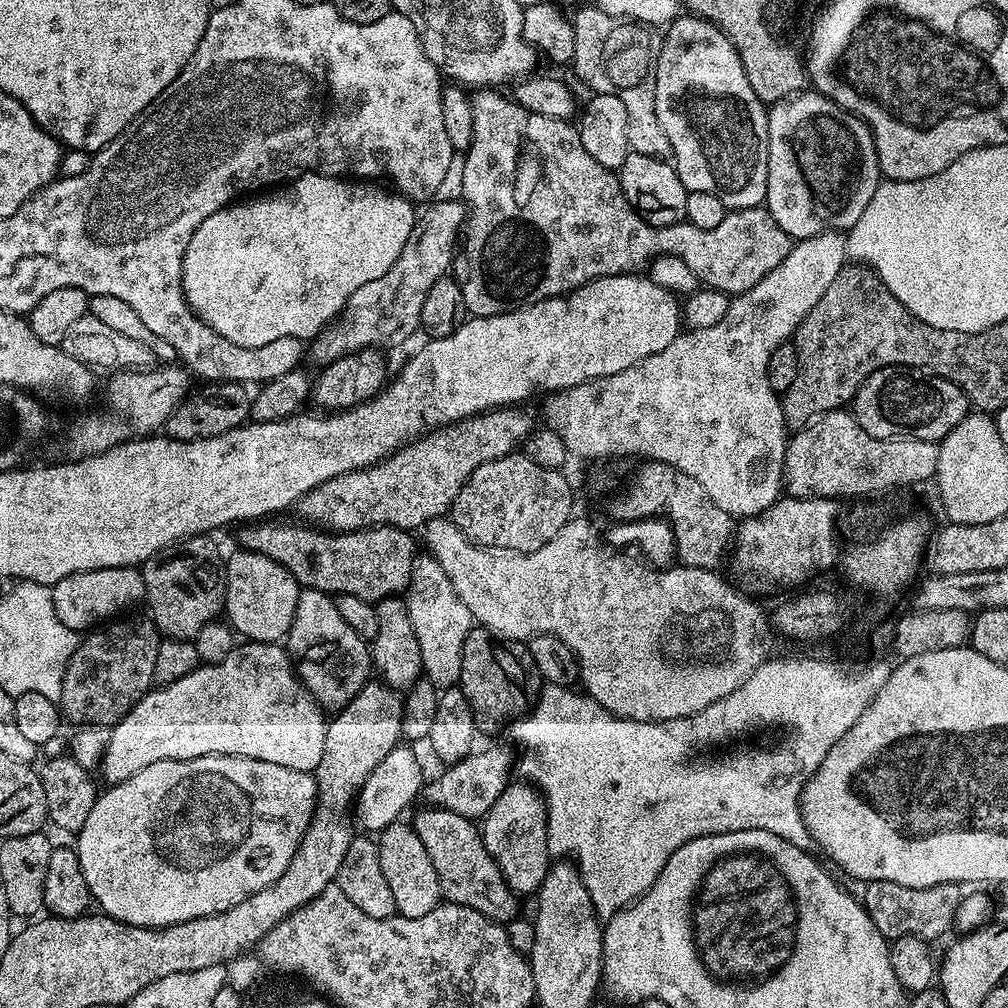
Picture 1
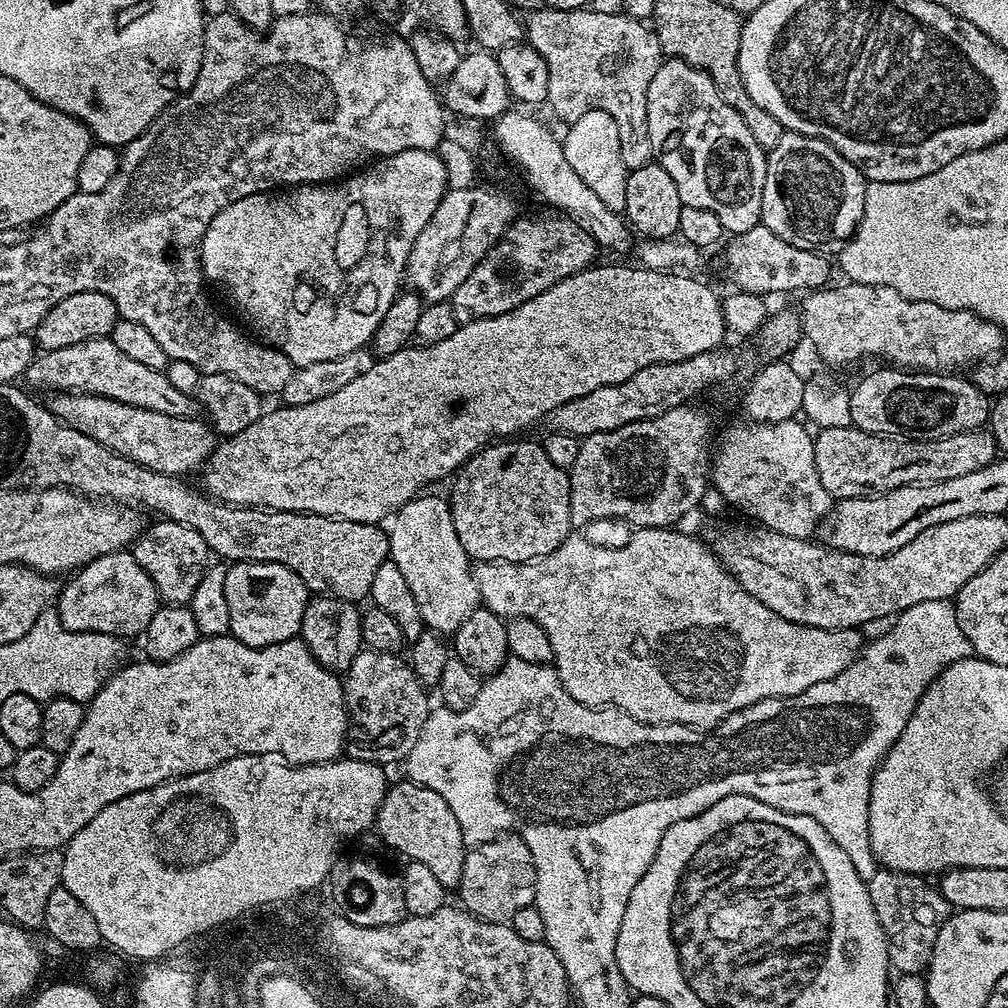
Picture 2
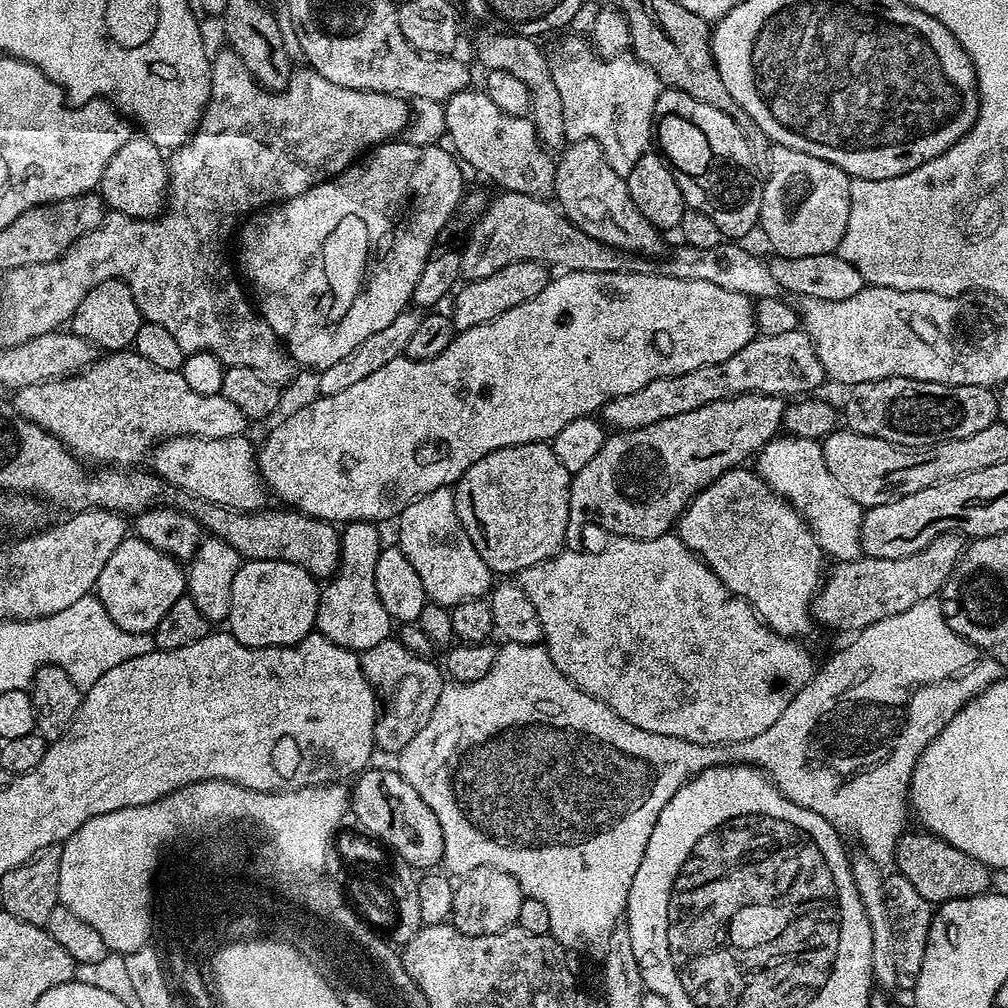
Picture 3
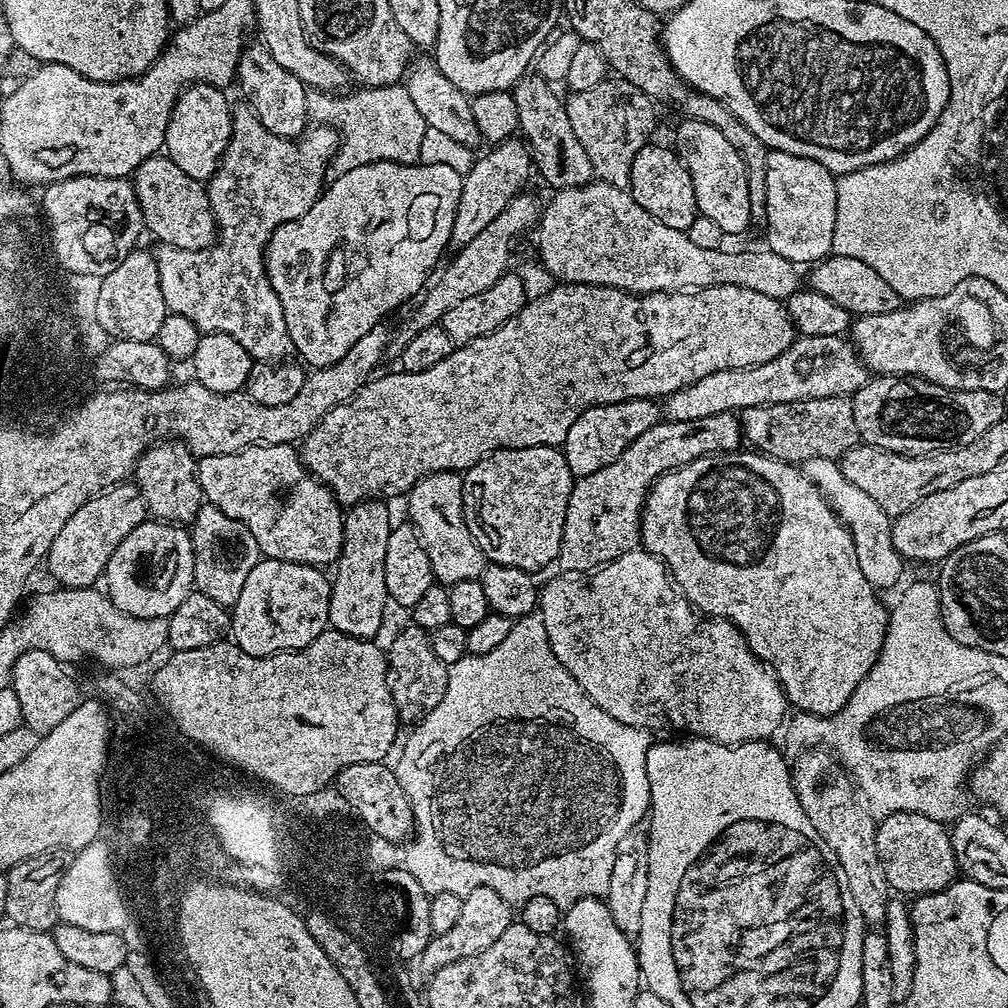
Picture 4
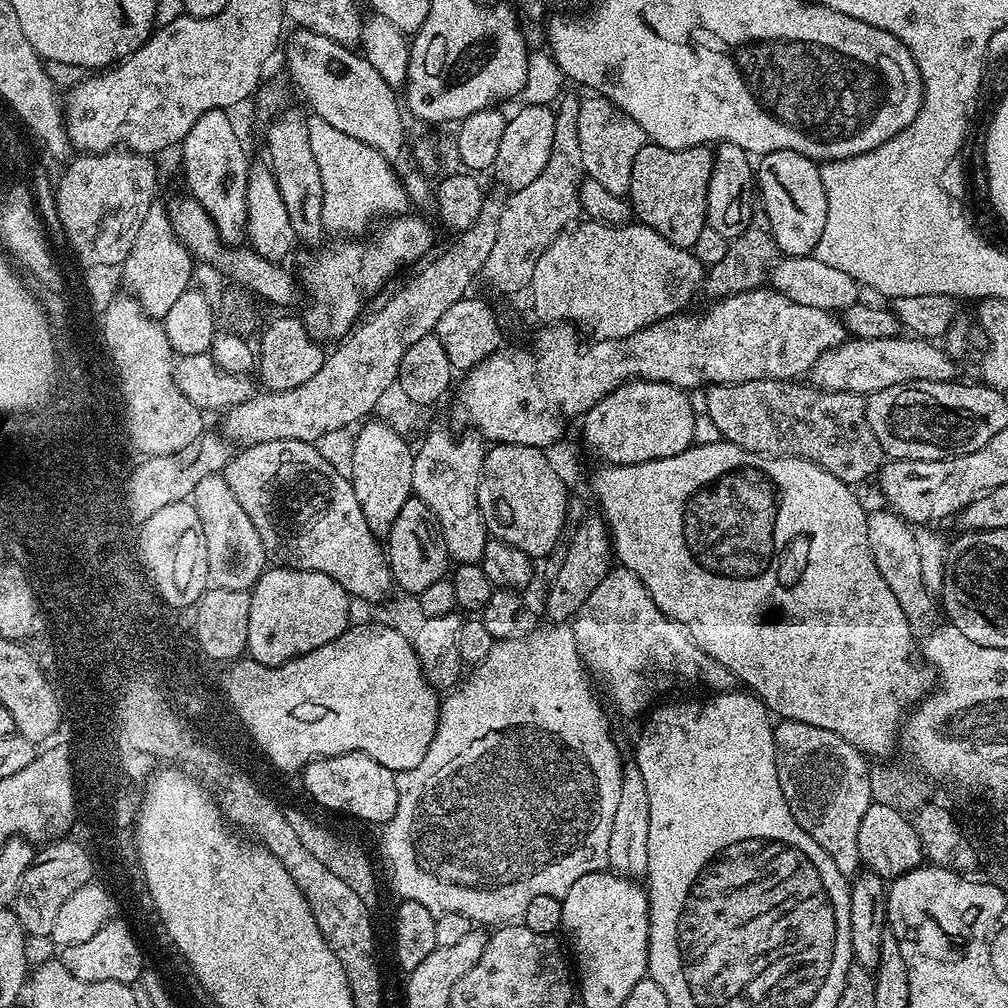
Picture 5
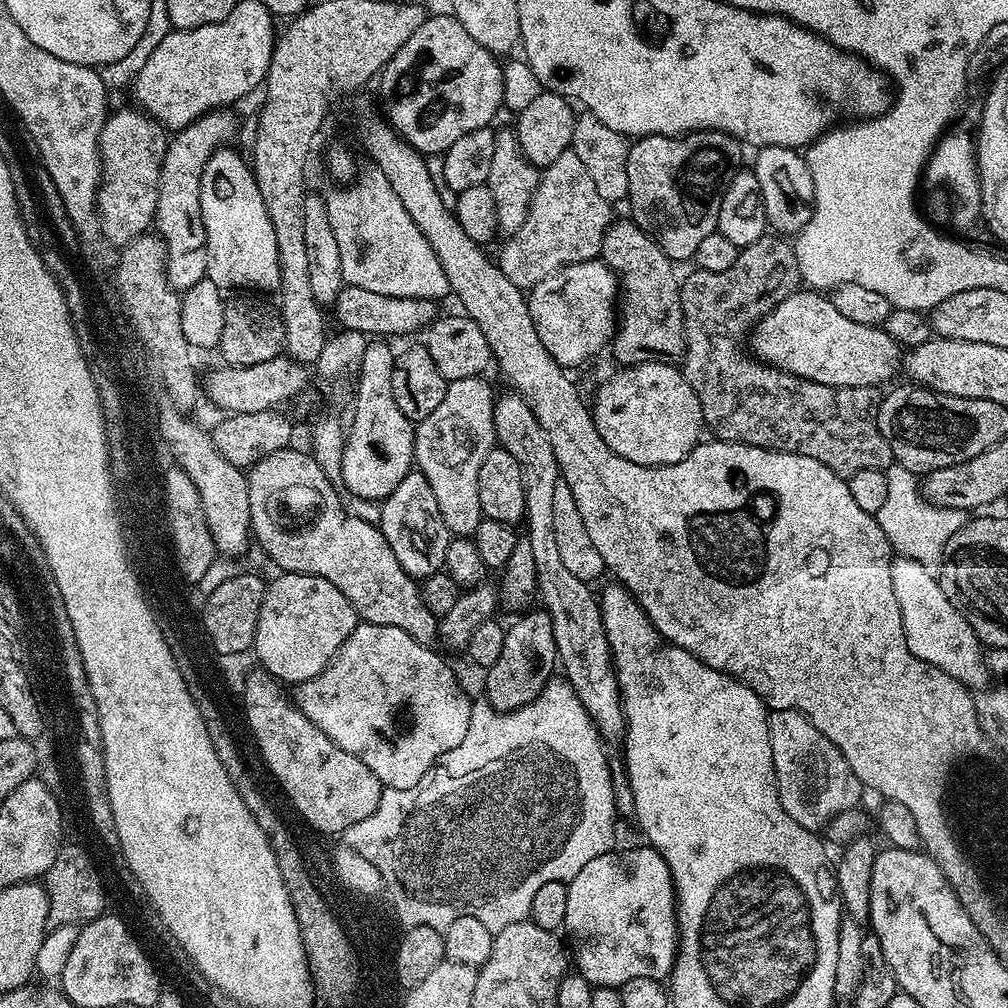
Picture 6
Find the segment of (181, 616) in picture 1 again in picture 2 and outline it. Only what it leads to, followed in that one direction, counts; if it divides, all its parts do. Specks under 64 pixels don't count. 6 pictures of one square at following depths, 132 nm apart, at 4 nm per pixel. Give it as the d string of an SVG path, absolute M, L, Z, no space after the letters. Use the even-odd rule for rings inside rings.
M163 518L156 522L157 524L152 524L149 528L147 525L146 531L136 537L130 548L131 554L138 566L142 566L146 574L150 574L165 605L187 605L194 590L198 590L198 582L202 582L204 572L210 567L208 547L206 542L202 542L202 534L198 534L198 530L190 530L190 526L182 526Z

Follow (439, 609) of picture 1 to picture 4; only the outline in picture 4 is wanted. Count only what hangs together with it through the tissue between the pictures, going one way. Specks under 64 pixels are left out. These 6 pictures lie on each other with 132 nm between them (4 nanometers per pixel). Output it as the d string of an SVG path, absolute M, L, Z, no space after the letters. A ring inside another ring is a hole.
M432 472L406 493L407 519L416 527L426 558L430 558L433 577L445 586L475 580L486 567L482 550L466 526L463 493L464 477L458 472Z

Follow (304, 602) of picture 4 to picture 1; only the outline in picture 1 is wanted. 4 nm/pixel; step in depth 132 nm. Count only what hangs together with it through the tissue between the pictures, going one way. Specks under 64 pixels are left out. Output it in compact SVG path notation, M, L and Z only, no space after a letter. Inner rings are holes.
M239 550L226 560L226 587L224 590L224 608L227 623L237 633L244 635L243 639L258 644L275 644L287 637L290 626L294 622L294 610L298 606L298 598L302 586L286 571L277 560L266 558L257 552Z

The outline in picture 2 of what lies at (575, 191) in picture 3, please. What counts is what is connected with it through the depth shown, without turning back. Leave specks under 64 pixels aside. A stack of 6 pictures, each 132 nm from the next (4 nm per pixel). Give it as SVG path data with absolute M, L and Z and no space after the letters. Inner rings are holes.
M590 110L582 114L582 118L571 121L567 125L568 133L562 136L566 162L570 162L570 170L598 194L607 208L612 212L623 213L626 206L626 182L629 169L622 162L622 150L618 138L618 126L610 114L602 110Z

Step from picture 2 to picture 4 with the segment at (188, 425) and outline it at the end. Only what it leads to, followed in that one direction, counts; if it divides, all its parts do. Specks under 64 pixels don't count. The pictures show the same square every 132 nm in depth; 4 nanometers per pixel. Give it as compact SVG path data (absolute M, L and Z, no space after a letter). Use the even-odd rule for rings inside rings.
M255 444L234 454L202 456L196 465L196 477L207 503L222 510L222 514L242 522L242 526L254 534L261 557L313 566L335 565L342 550L345 513L335 494L305 468L299 451L293 445Z

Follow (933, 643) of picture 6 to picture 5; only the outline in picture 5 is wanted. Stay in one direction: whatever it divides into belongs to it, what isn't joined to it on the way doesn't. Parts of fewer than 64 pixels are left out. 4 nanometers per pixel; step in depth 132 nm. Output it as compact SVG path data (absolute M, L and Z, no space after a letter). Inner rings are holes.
M891 510L884 512L872 512L868 517L868 537L874 554L874 562L886 578L886 586L894 590L898 598L898 606L902 606L902 614L910 622L914 630L928 630L937 623L938 604L934 601L933 593L926 590L926 582L922 582L922 558L918 558L918 546L916 545L916 532L913 525L901 519Z

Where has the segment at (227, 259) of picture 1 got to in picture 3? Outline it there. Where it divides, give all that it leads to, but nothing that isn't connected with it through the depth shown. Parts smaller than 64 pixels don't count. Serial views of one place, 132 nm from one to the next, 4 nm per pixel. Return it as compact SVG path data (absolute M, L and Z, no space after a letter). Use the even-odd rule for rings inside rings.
M385 142L376 145L359 163L352 164L339 176L331 177L323 184L315 184L310 190L269 207L267 210L257 211L247 217L239 229L241 264L239 267L242 272L242 267L244 267L243 275L246 280L246 275L248 275L249 280L247 283L249 285L252 283L256 287L254 300L258 305L260 316L268 323L270 330L274 330L280 343L288 349L288 355L296 359L296 363L301 369L323 370L334 366L334 362L346 358L346 354L350 354L350 350L358 350L358 346L362 346L362 342L366 342L366 338L370 338L370 334L378 334L378 330L390 326L390 322L394 322L394 318L398 318L398 314L405 312L412 304L414 285L418 283L418 274L422 274L422 266L426 266L426 258L430 254L430 250L441 239L440 231L447 226L448 219L454 214L457 215L460 201L466 195L466 182L462 178L460 169L461 161L447 147L444 149L439 143L430 145L396 143L400 142Z

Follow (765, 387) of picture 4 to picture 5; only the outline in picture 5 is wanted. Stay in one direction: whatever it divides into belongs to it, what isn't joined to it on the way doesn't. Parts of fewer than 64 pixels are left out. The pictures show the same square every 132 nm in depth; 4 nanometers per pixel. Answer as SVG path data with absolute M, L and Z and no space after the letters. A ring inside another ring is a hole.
M915 334L890 338L845 339L837 348L826 350L810 373L813 385L827 392L853 392L865 398L890 386L918 382L949 382L958 372L953 357L939 343L921 340Z

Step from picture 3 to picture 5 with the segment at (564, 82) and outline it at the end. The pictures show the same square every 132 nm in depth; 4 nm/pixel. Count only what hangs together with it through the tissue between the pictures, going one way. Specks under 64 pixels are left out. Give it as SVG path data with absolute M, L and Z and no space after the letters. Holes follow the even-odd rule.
M599 94L581 99L578 110L578 142L582 146L582 162L587 179L606 186L610 194L627 197L630 174L634 170L634 158L642 146L649 143L647 134L621 108Z

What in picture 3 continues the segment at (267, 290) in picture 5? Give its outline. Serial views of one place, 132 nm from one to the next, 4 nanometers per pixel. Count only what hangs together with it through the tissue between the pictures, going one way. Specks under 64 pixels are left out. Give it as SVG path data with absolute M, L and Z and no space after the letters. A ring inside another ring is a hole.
M134 134L110 158L100 179L98 195L113 212L151 220L161 215L168 194L168 165L165 153L143 134Z

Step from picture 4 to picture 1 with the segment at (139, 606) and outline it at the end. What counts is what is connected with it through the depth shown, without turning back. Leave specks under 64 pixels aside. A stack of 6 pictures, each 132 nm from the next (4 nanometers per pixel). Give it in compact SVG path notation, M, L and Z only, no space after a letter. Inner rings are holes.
M107 568L78 572L62 578L57 584L51 585L51 589L54 610L62 626L71 628L77 634L123 613L120 612L123 608L128 608L139 600L141 603L145 599L144 577L136 568Z

